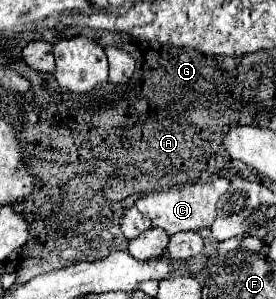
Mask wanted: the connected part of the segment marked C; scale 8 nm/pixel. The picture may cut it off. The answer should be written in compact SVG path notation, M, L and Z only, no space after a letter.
M217 177L215 181L207 181L207 183L185 183L179 187L171 187L167 191L147 193L139 197L135 205L139 207L143 215L151 219L153 227L161 227L169 235L179 233L179 231L199 231L213 225L217 217L217 201L227 189L229 189L229 179Z

